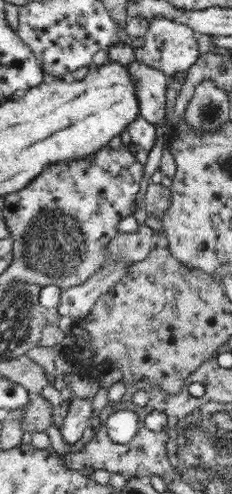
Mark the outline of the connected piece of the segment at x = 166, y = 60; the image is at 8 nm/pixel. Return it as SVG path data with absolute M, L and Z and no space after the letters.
M150 18L148 33L144 37L143 46L133 48L134 58L152 68L157 68L168 75L177 72L189 72L191 64L196 62L198 51L197 34L190 27L170 19Z

